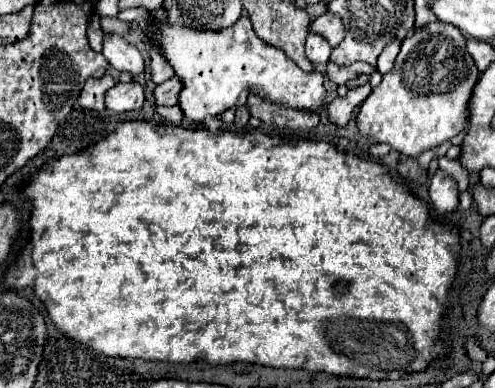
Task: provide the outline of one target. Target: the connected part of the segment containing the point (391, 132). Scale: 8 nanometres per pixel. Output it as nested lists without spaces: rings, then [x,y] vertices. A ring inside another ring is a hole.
[[[442,21],[430,23],[402,41],[394,69],[360,105],[356,127],[370,143],[386,143],[398,153],[418,157],[466,129],[468,99],[478,75],[460,29]]]

